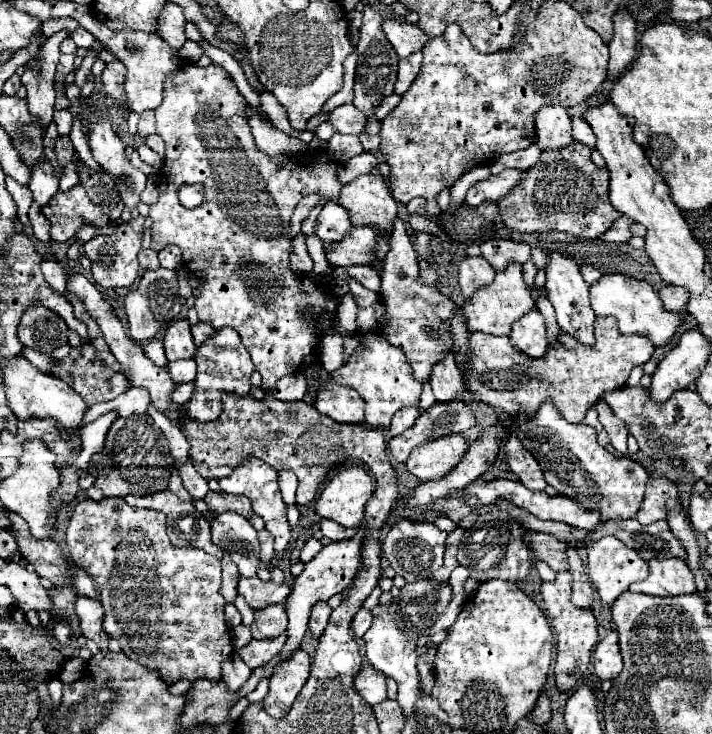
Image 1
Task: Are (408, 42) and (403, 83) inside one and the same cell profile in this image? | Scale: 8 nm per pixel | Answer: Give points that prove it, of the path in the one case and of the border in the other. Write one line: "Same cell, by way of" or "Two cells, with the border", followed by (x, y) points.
Two cells, with the border (400, 58), (410, 57), (413, 53), (416, 53), (417, 51), (422, 52)

